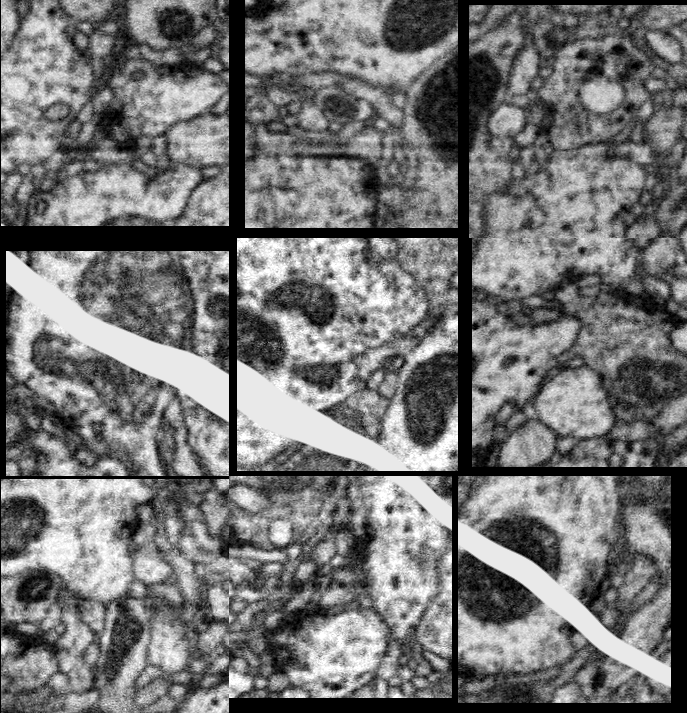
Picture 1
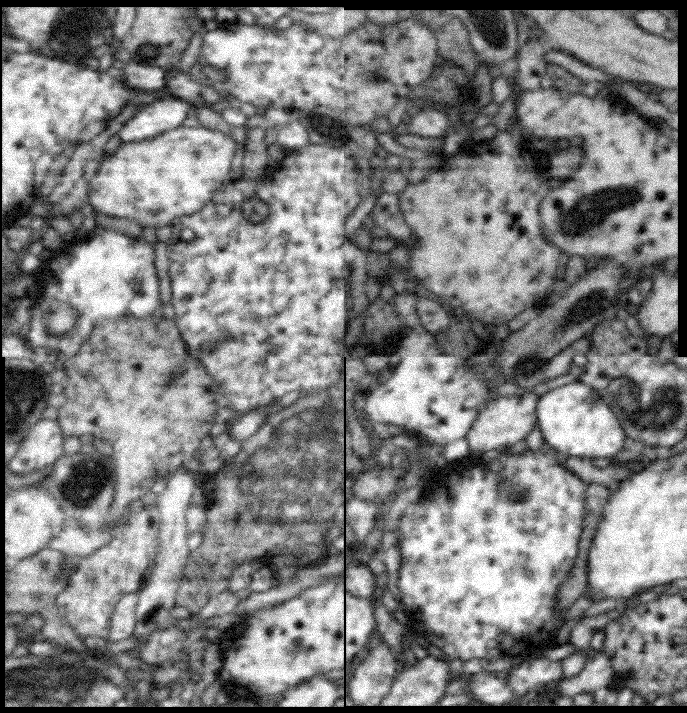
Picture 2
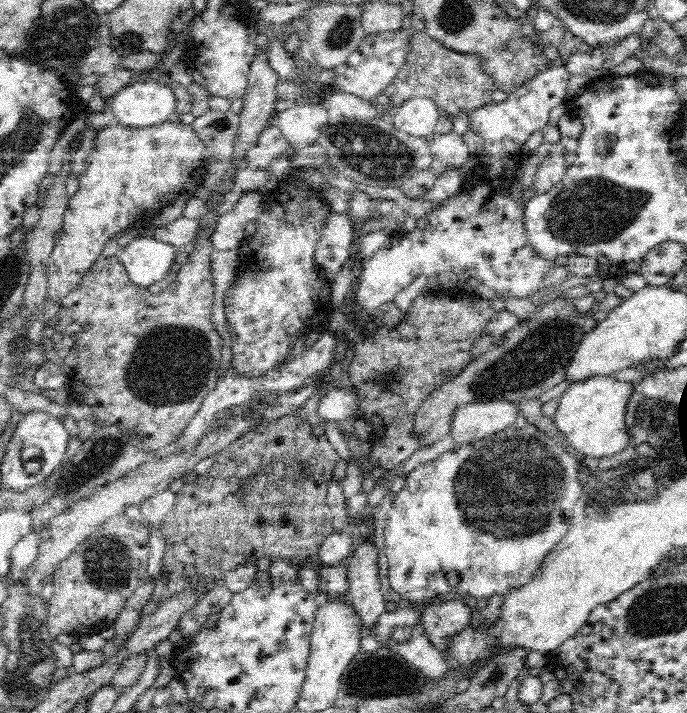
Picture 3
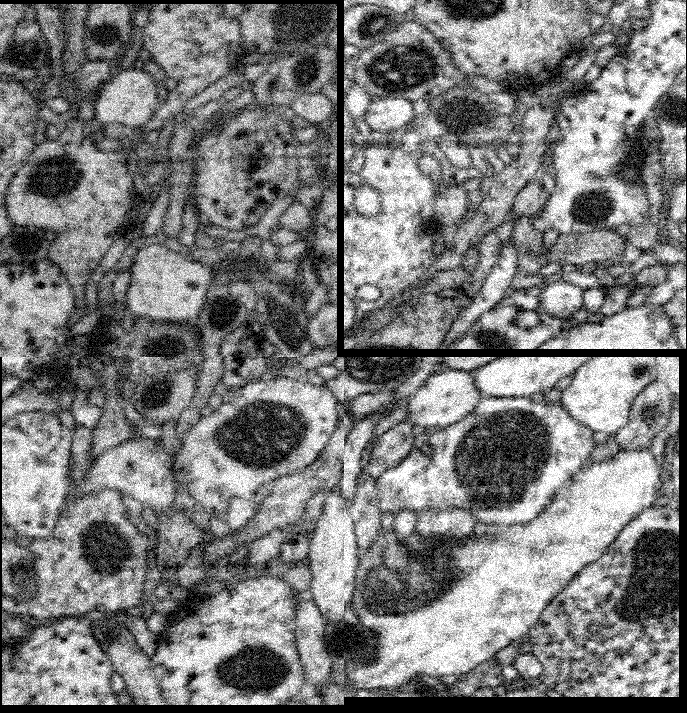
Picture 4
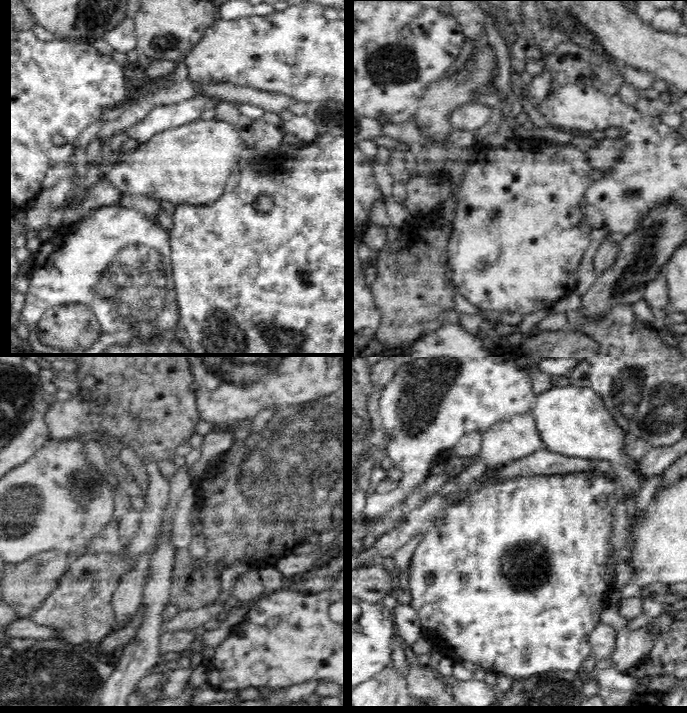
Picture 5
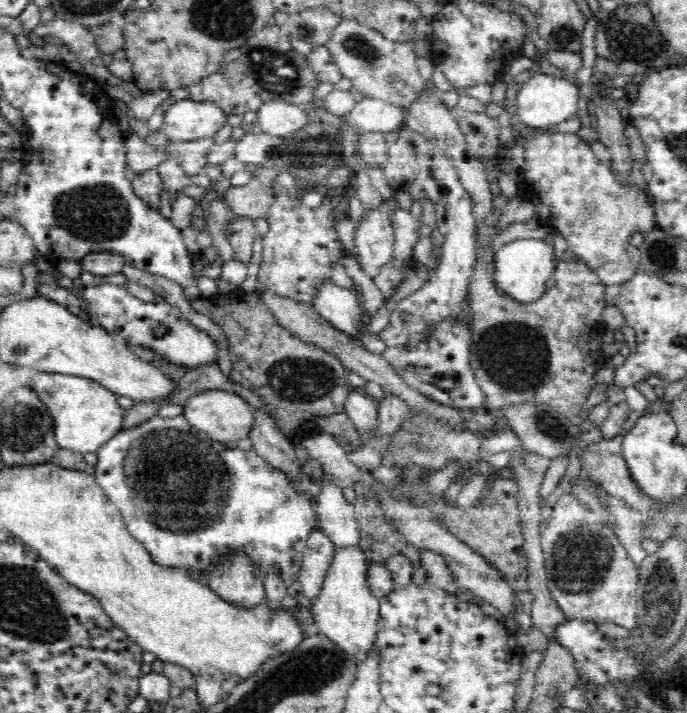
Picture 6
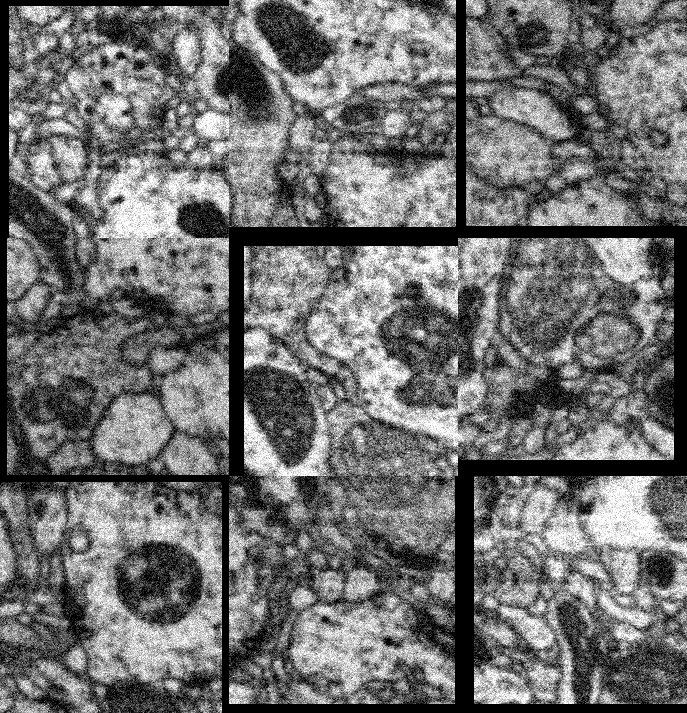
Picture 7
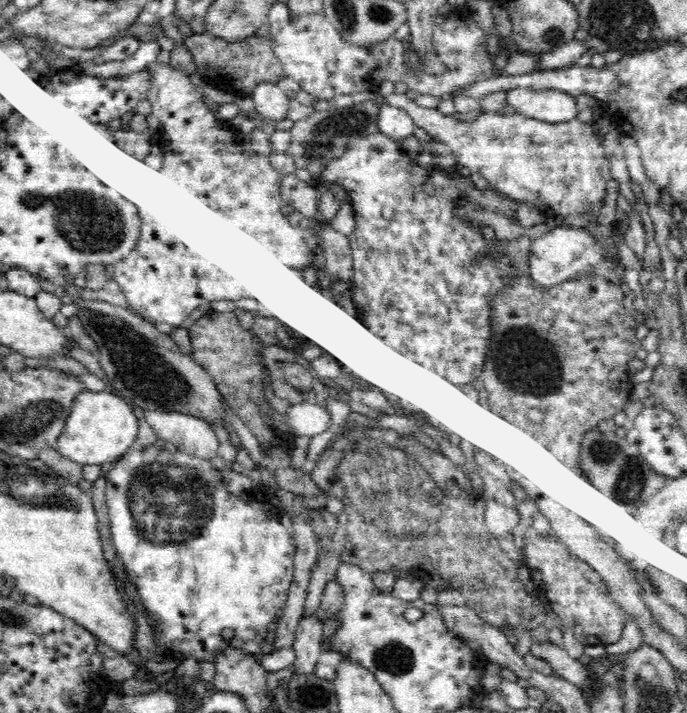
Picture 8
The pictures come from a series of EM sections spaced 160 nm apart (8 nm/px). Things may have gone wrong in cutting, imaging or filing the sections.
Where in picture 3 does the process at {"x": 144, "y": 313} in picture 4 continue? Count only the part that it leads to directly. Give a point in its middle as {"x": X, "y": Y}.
{"x": 147, "y": 260}

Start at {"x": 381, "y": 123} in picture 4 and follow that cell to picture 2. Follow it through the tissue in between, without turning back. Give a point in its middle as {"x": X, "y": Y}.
{"x": 430, "y": 122}

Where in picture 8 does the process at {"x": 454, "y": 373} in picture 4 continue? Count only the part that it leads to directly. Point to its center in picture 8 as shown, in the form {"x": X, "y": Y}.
{"x": 189, "y": 435}

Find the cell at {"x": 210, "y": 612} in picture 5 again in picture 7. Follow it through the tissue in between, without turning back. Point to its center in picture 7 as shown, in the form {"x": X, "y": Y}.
{"x": 533, "y": 632}

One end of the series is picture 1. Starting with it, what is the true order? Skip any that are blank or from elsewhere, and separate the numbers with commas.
1, 7, 5, 2, 8, 3, 6, 4

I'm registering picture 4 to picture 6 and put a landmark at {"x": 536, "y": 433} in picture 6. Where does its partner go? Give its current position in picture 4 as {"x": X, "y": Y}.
{"x": 151, "y": 424}

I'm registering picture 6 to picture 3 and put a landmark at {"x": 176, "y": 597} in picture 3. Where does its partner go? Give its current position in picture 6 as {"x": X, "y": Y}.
{"x": 510, "y": 597}

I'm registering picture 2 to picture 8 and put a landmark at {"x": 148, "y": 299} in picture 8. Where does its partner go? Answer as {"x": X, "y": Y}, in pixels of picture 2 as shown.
{"x": 518, "y": 295}

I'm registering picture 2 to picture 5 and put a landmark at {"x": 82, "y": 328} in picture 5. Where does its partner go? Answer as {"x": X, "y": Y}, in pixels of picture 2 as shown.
{"x": 74, "y": 338}

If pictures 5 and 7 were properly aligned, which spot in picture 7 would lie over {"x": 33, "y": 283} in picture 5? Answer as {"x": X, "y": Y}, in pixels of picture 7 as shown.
{"x": 649, "y": 271}

